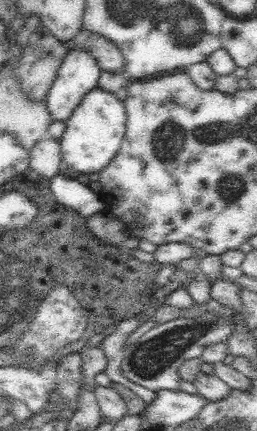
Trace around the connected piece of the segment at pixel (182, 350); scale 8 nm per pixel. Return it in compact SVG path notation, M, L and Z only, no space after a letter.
M227 309L224 314L206 311L198 317L176 317L166 322L161 321L140 336L138 341L123 347L121 372L134 383L157 392L160 389L176 391L179 389L181 377L178 366L187 359L200 358L205 347L227 341L233 332L236 319L241 311Z

